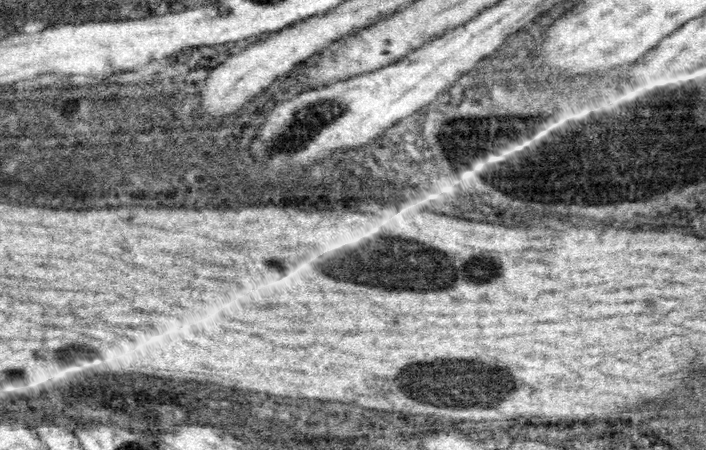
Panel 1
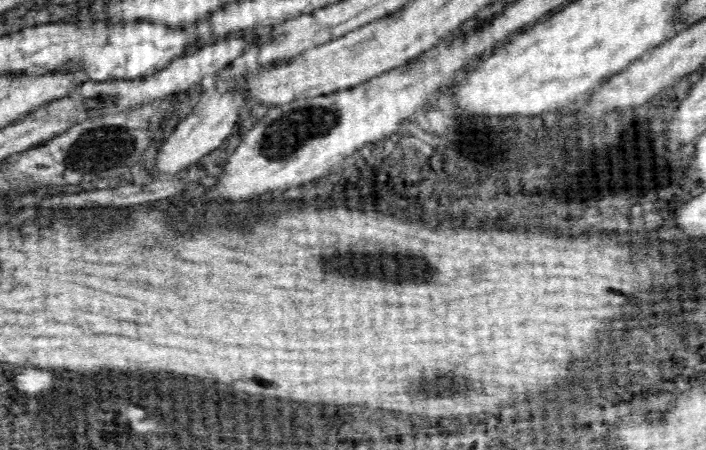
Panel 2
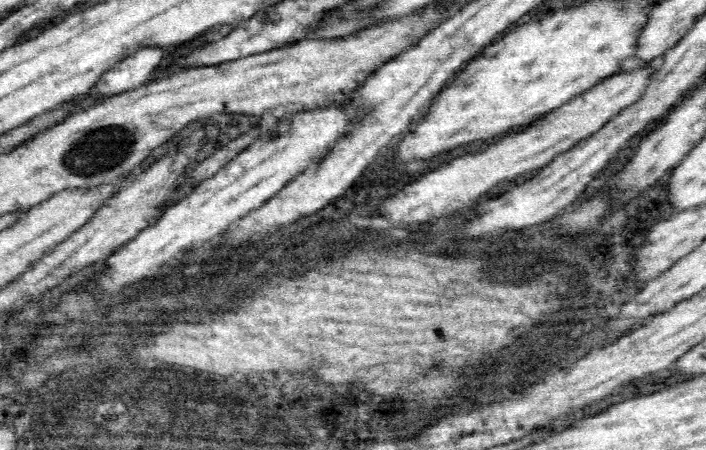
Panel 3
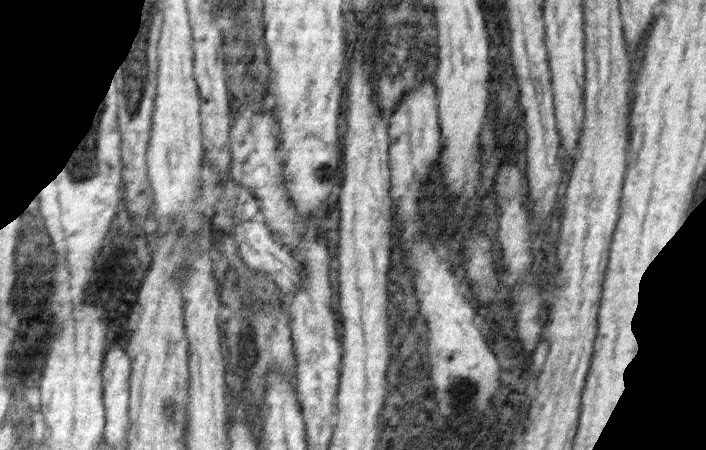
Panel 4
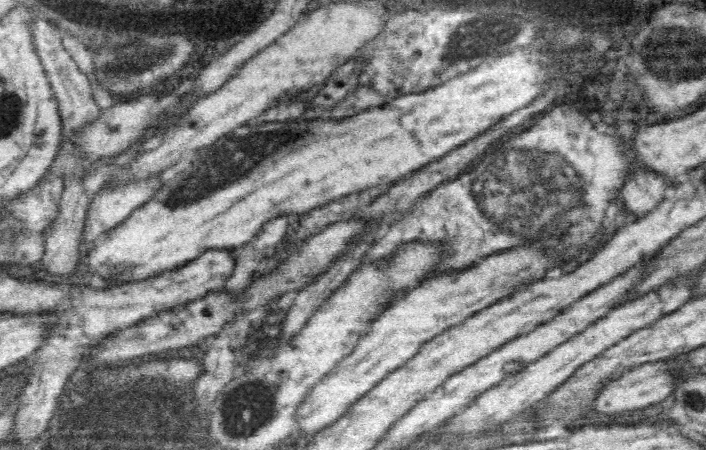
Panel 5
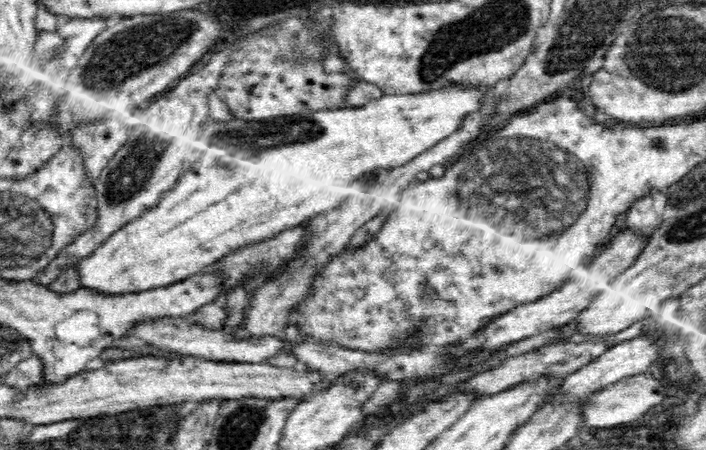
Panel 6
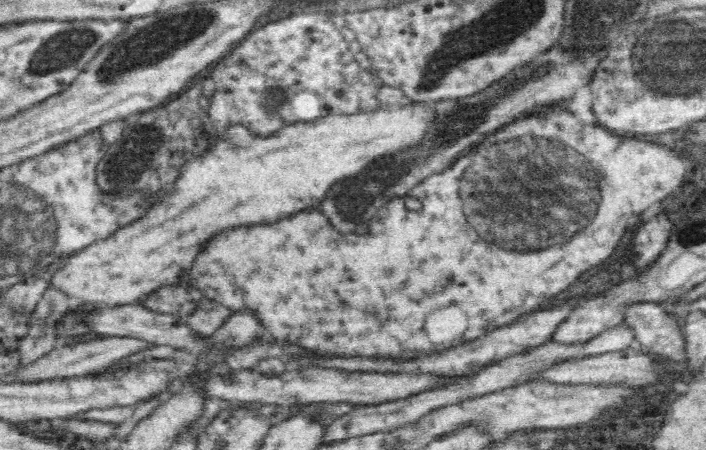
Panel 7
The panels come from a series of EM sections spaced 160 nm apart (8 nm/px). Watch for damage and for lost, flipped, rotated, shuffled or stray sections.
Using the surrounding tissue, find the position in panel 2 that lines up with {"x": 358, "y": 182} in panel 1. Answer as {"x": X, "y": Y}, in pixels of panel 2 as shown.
{"x": 364, "y": 179}

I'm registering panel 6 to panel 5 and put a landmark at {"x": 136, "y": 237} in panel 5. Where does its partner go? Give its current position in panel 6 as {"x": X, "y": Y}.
{"x": 142, "y": 239}

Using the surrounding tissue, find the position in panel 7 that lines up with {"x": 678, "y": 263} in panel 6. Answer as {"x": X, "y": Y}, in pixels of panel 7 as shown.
{"x": 684, "y": 265}

